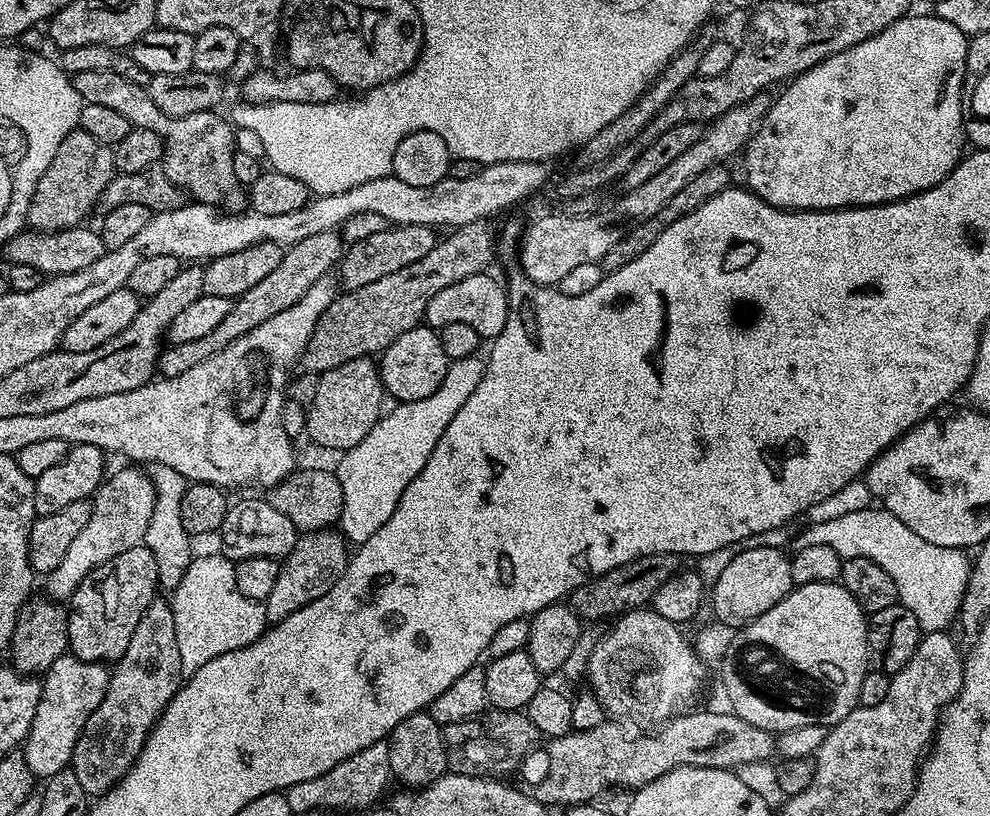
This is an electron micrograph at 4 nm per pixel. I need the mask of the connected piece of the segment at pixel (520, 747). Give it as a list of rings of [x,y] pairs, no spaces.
[[[485,711],[466,722],[443,725],[448,772],[463,776],[500,778],[512,772],[524,760],[524,755],[535,746],[538,733],[534,722],[523,711]]]

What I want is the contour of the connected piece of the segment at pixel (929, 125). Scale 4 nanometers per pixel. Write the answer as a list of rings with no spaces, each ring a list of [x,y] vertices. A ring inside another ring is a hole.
[[[935,14],[916,15],[903,16],[898,22],[886,26],[886,30],[866,38],[866,42],[858,42],[818,62],[818,66],[801,72],[785,87],[789,88],[777,100],[773,99],[769,103],[768,112],[764,115],[764,121],[760,123],[760,129],[756,131],[756,135],[752,137],[742,156],[744,172],[748,175],[746,187],[749,192],[762,198],[770,206],[798,212],[821,212],[827,208],[865,208],[871,204],[889,204],[895,200],[904,200],[907,196],[930,190],[952,173],[966,148],[964,139],[966,112],[960,109],[960,99],[963,96],[965,99],[966,96],[964,80],[966,81],[966,50],[969,37],[965,36],[962,30],[958,30],[958,26],[938,18]]]

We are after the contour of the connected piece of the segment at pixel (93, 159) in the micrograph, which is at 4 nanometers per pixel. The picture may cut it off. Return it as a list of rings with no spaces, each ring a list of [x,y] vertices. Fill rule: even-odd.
[[[78,126],[62,138],[62,146],[54,150],[54,158],[50,166],[46,166],[46,174],[38,178],[38,186],[28,207],[27,227],[38,232],[57,232],[83,225],[92,208],[94,212],[99,205],[102,190],[106,190],[115,175],[115,151]]]

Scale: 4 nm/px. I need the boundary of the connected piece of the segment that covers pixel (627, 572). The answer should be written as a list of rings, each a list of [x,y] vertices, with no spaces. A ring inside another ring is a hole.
[[[663,552],[660,556],[640,556],[575,588],[570,594],[570,607],[581,621],[608,619],[611,621],[629,610],[651,605],[654,594],[658,594],[658,586],[662,586],[666,578],[681,571],[681,568],[681,557],[673,552]]]

